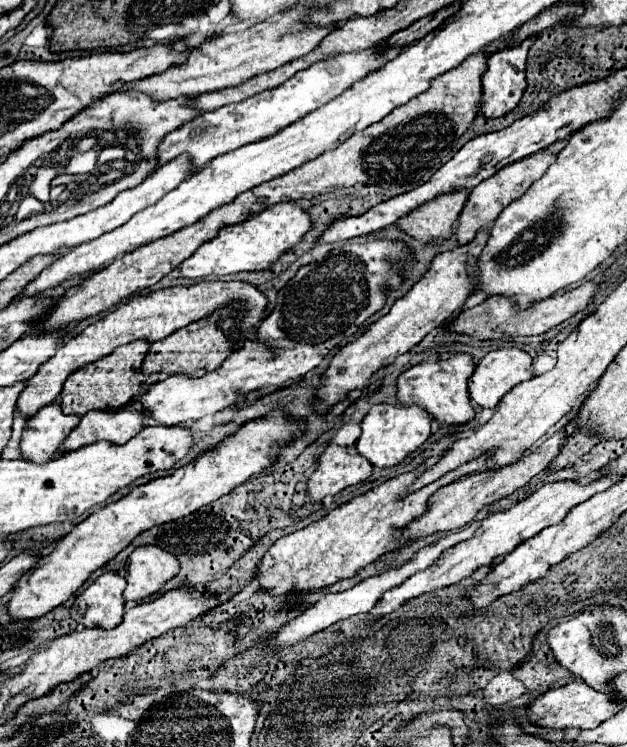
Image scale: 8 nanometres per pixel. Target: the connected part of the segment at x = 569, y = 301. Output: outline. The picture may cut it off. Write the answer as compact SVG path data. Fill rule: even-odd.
M584 282L584 284L580 284L574 290L550 296L548 300L542 300L540 304L534 304L532 308L528 308L524 312L516 312L516 308L512 308L512 304L508 304L508 300L504 300L504 296L494 296L494 298L484 300L478 306L466 308L458 316L454 316L454 320L450 324L450 332L466 334L466 336L470 336L474 340L498 340L502 336L544 334L546 330L562 324L564 320L568 320L576 312L584 310L588 306L588 302L594 298L596 292L598 292L598 284L596 282Z

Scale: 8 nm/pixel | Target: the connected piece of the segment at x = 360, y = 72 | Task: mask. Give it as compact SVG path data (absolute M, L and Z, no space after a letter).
M374 46L374 48L362 50L362 52L328 56L322 62L312 64L308 70L298 72L296 76L286 80L280 88L264 90L244 102L236 102L236 104L218 108L216 112L204 112L198 118L194 118L192 122L178 128L176 132L170 132L162 140L162 144L158 148L158 152L160 152L158 162L166 164L168 160L188 152L192 156L192 164L202 168L204 164L208 164L210 160L214 160L220 154L232 152L250 142L270 138L276 132L280 132L282 128L286 128L286 126L294 124L296 120L304 118L306 114L314 112L316 108L328 104L330 100L340 96L344 90L348 90L354 82L380 70L392 56L394 56L394 52L386 52L384 46Z

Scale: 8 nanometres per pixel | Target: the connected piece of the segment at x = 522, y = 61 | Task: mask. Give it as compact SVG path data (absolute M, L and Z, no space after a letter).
M532 36L524 40L520 46L504 48L488 56L488 70L482 74L482 114L486 118L500 118L512 112L522 100L522 94L526 90L526 54L530 50L530 44L534 44L534 40L536 38Z

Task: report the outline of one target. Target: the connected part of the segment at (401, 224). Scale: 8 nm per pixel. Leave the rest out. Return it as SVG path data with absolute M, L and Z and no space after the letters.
M468 188L440 194L434 200L428 200L428 204L414 208L414 212L400 218L396 226L420 242L444 242L452 236L452 224L458 220L468 196Z

